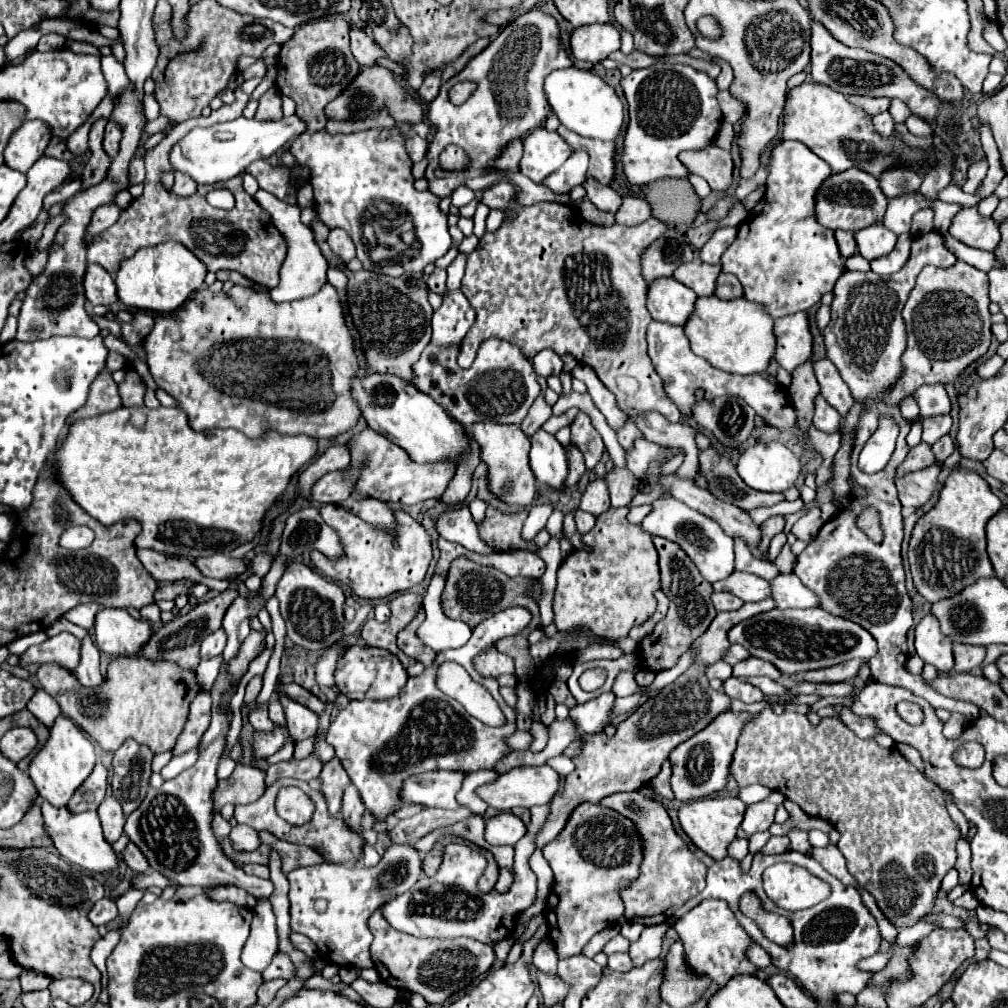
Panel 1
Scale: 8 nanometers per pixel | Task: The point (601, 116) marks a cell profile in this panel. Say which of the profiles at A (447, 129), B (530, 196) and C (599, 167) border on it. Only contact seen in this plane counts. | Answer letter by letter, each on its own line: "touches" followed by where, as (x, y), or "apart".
A: touches (544, 83)
B: apart
C: touches (585, 136)

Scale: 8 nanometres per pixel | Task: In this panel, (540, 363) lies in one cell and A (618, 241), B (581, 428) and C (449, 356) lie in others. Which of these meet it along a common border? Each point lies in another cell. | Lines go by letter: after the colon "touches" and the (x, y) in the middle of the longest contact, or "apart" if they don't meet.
A: touches (546, 348)
B: apart
C: touches (532, 367)

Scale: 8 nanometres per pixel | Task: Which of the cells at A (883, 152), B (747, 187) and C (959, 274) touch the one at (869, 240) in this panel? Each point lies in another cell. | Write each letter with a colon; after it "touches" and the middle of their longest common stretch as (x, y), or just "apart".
A: apart
B: apart
C: apart

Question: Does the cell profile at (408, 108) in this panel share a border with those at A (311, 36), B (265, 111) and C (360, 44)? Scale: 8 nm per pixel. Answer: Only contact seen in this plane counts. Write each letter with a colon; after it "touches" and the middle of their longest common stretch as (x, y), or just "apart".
A: touches (341, 91)
B: apart
C: touches (367, 64)

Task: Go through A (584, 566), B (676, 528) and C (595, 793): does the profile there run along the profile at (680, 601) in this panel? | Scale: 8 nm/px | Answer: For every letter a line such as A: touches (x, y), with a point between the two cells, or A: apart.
A: touches (657, 562)
B: touches (686, 554)
C: touches (706, 629)

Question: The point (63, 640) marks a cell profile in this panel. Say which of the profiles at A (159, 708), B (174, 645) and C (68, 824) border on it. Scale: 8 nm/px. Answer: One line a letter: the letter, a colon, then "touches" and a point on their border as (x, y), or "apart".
A: touches (58, 666)
B: apart
C: apart

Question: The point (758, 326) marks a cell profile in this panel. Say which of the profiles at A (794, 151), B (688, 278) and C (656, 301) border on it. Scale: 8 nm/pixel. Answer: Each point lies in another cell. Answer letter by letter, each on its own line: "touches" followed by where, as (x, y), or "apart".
A: touches (762, 304)
B: touches (706, 295)
C: touches (692, 312)

